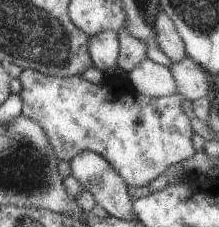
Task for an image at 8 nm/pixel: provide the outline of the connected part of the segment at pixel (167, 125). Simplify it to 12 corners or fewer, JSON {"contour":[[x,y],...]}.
{"contour":[[27,68],[23,115],[59,161],[128,187],[197,153],[190,100]]}

